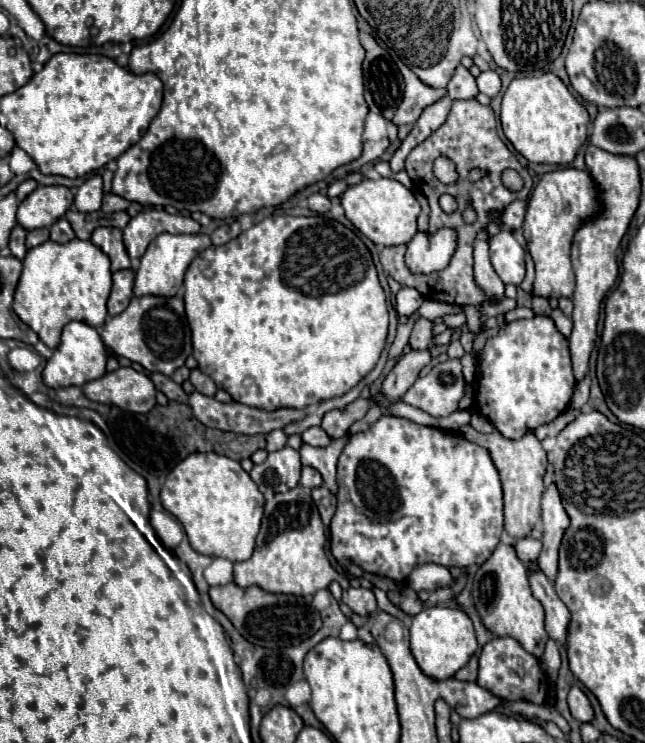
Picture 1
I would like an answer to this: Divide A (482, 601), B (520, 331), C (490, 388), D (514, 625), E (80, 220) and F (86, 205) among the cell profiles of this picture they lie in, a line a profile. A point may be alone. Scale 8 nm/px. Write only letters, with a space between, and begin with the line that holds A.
A D
B C
E
F

